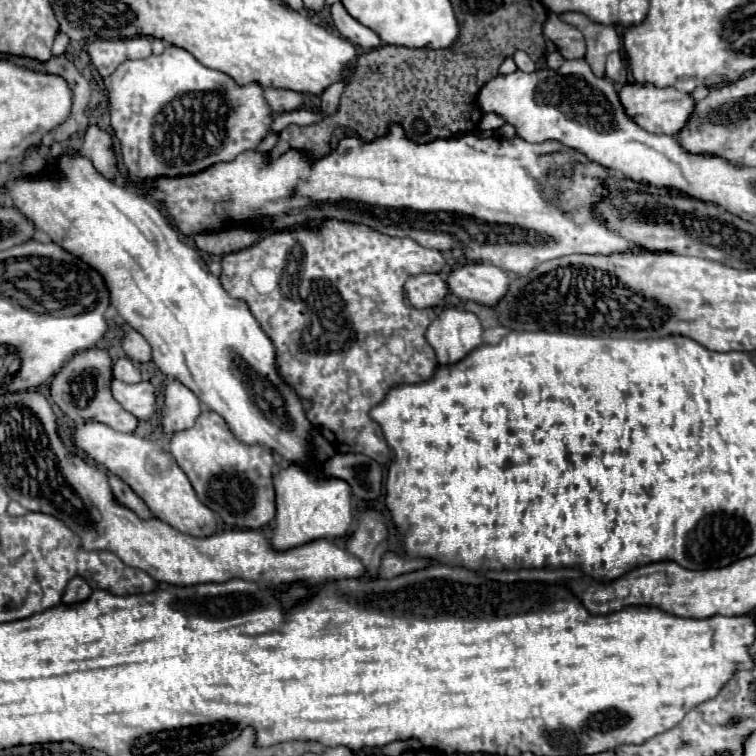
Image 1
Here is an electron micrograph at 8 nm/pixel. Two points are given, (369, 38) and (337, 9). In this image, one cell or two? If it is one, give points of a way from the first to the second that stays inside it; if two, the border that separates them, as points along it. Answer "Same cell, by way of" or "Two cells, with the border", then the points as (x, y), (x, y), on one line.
Same cell, by way of (352, 26)

